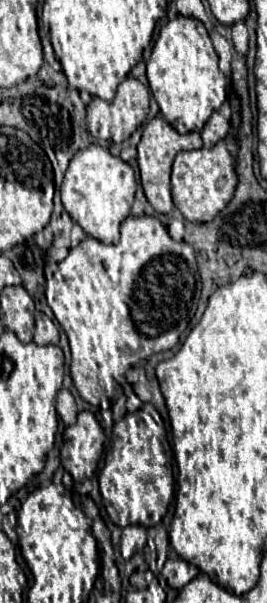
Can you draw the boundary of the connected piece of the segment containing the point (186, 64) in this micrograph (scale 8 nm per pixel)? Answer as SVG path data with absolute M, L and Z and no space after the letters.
M175 17L161 27L147 61L147 79L155 95L161 115L179 133L201 131L213 111L227 99L225 75L219 71L219 57L213 49L211 37L199 19Z

